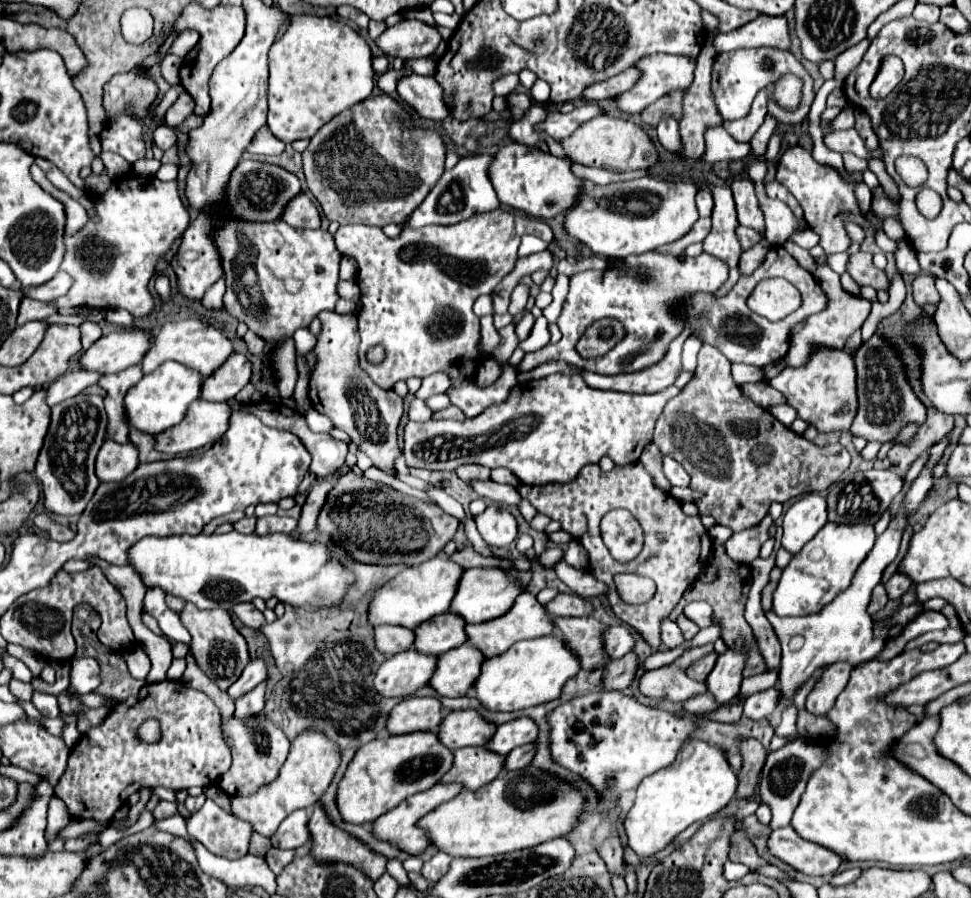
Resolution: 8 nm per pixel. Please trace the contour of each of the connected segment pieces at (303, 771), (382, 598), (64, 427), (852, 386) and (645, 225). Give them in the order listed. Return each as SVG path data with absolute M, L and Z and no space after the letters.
M303 733L293 741L289 757L283 769L279 771L279 777L271 785L265 785L265 789L259 789L259 793L251 797L233 797L231 799L233 813L239 819L251 823L261 835L271 837L271 833L275 833L283 817L287 817L289 813L297 809L307 809L319 801L319 797L329 787L337 767L339 767L337 745L333 741L327 741L323 733Z
M433 557L423 565L403 569L397 577L393 577L391 581L387 581L385 585L373 591L367 609L367 623L371 627L399 625L399 627L413 629L415 625L431 619L433 615L447 613L451 599L455 595L455 583L459 583L461 573L463 569L445 557Z
M79 393L53 407L49 431L39 451L33 475L41 481L45 507L57 515L81 515L93 497L99 479L95 477L95 455L105 441L107 413L101 395Z
M815 345L805 365L785 367L775 379L769 381L769 385L783 393L787 405L797 411L799 419L813 425L821 433L849 431L857 415L857 371L853 355L847 349Z
M641 177L597 185L581 181L575 205L563 215L563 229L569 237L585 243L595 255L623 259L627 255L647 253L665 243L683 237L699 219L695 207L697 187L689 183L669 183L657 177Z

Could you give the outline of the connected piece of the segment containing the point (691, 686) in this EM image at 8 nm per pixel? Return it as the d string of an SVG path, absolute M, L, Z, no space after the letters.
M713 643L685 649L685 653L677 661L665 665L665 667L647 671L639 679L639 691L649 699L667 699L667 701L675 701L675 703L683 703L685 699L689 699L697 693L706 692L706 683L687 677L687 669L695 661L699 661L701 657L705 657L713 651L715 651Z

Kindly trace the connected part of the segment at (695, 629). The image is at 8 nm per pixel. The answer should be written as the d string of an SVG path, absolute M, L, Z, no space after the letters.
M679 615L677 625L683 629L683 635L687 637L687 641L691 641L691 639L699 633L699 625L695 625L695 621L691 621L691 619L685 617L685 615Z

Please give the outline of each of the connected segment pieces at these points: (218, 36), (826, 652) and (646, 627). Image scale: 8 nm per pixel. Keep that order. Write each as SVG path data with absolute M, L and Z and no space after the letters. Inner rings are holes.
M191 1L183 9L181 17L175 21L173 33L181 33L181 31L187 31L187 29L193 29L193 31L199 33L199 43L193 49L195 57L191 61L191 69L189 69L187 57L185 57L181 69L179 69L181 85L193 97L193 101L195 101L195 115L197 117L205 117L209 113L209 103L211 103L207 81L209 81L211 71L215 69L215 65L223 57L227 57L239 45L239 41L243 39L243 33L245 33L245 11L241 7L235 7L235 5L219 5L219 7L207 9L199 1Z
M941 439L939 443L933 445L931 449L931 457L925 465L925 469L921 471L921 475L913 481L905 505L899 511L899 515L889 523L889 527L885 529L883 535L877 537L875 547L871 549L871 553L867 555L867 559L859 565L857 573L855 573L855 581L849 585L849 589L845 589L835 601L831 601L831 605L827 605L821 613L815 613L811 617L777 617L773 611L765 611L765 617L769 619L769 623L773 625L781 645L783 645L783 659L781 659L781 667L779 667L779 693L781 693L781 705L791 705L795 693L811 679L811 675L821 669L823 665L829 663L837 663L837 661L851 661L851 665L861 665L865 661L869 661L871 657L875 657L881 649L883 643L881 639L875 639L871 635L871 617L867 615L867 605L871 599L871 591L873 587L881 581L881 573L883 569L895 559L897 549L899 549L899 541L901 541L901 533L907 527L907 517L917 509L917 505L923 501L923 497L927 495L927 491L933 485L933 477L931 477L931 467L937 463L937 459L941 457L943 449L947 445L947 439Z
M637 461L635 465L625 465L623 469L615 467L609 473L603 473L599 465L587 465L579 471L577 479L571 483L563 485L519 485L517 487L521 497L527 499L539 513L561 521L563 529L587 549L589 553L589 573L603 581L609 591L607 591L607 601L613 609L613 613L633 627L649 647L659 649L661 647L661 623L669 617L673 607L679 603L683 593L697 581L701 575L707 557L711 553L711 539L707 535L707 529L703 527L699 517L685 515L681 507L667 495L663 493L657 485L653 485L649 473L643 469L643 465ZM611 509L627 509L639 519L643 531L645 531L645 551L641 551L633 561L629 563L619 563L611 557L607 551L605 543L601 543L601 531L599 531L599 521L603 515ZM707 541L705 545L705 557L701 559L701 543ZM615 573L637 573L643 577L651 577L657 583L657 593L655 597L645 603L645 605L627 605L619 599L615 585L613 585L613 575Z

